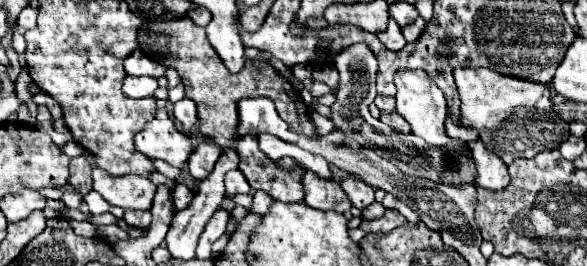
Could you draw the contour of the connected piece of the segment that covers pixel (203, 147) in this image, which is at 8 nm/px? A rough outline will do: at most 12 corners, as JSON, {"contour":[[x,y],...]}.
{"contour":[[200,142],[188,158],[192,178],[204,180],[222,154]]}

